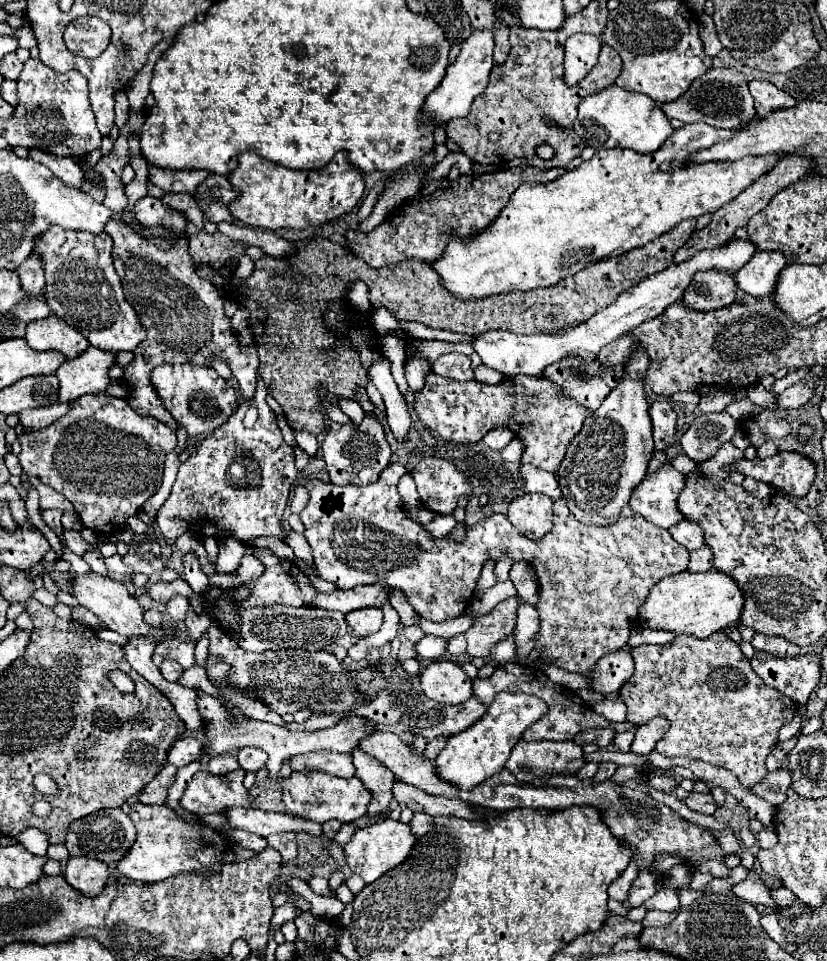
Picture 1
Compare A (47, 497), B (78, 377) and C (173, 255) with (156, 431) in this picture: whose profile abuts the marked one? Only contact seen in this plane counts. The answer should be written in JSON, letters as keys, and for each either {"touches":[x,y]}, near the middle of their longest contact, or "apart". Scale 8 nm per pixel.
{"A":{"touches":[55,490]},"B":{"touches":[88,393]},"C":{"touches":[149,415]}}

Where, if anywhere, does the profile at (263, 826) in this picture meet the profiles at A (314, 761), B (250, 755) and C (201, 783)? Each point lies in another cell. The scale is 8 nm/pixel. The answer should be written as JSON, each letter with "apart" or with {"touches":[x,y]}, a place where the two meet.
{"A":"apart","B":"apart","C":{"touches":[238,805]}}

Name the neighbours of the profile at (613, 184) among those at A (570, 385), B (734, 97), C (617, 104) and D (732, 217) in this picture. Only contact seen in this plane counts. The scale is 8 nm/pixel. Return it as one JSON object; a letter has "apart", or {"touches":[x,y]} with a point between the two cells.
{"A":"apart","B":{"touches":[710,125]},"C":{"touches":[636,151]},"D":{"touches":[746,187]}}

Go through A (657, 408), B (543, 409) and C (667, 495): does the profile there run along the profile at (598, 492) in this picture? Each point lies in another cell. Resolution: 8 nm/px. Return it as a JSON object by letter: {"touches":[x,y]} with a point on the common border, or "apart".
{"A":{"touches":[651,428]},"B":{"touches":[571,440]},"C":{"touches":[635,488]}}

